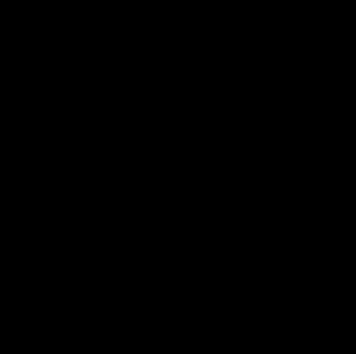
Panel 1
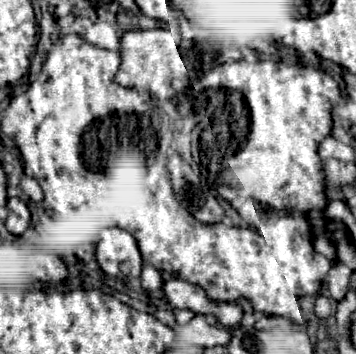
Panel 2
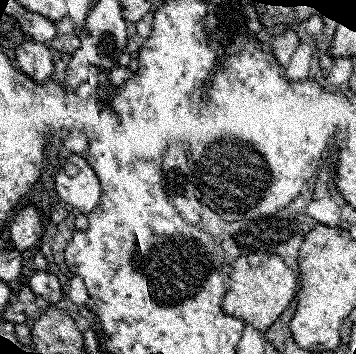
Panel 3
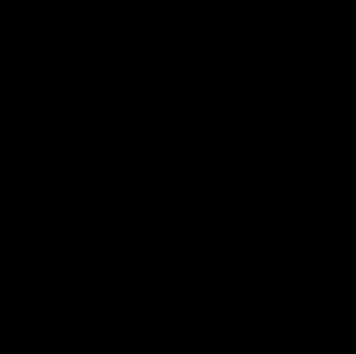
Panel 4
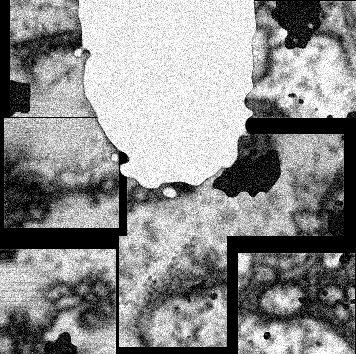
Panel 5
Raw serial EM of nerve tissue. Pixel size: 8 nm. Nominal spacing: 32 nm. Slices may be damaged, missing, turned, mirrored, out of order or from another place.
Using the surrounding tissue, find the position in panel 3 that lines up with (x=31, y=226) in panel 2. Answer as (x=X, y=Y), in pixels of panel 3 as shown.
(x=47, y=268)

